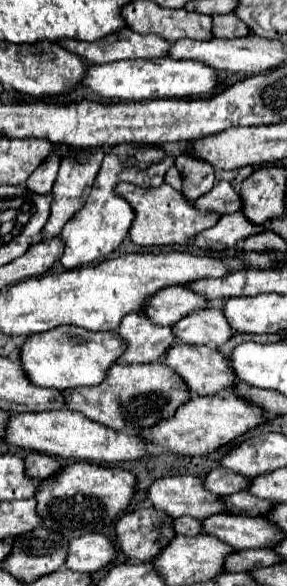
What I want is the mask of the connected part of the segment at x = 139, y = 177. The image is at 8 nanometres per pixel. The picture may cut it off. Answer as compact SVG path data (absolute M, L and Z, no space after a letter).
M175 142L175 144L163 144L161 150L167 154L167 158L159 164L153 164L145 170L139 170L139 168L133 168L133 166L125 166L127 160L131 160L133 152L139 150L139 148L147 148L147 146L131 146L131 144L121 144L121 146L115 146L111 148L111 152L105 156L103 164L101 164L101 170L93 182L93 188L91 188L91 194L85 202L85 206L63 226L61 230L61 240L63 240L63 254L59 258L59 262L65 266L65 270L73 270L73 268L79 268L83 264L89 264L93 260L99 260L99 258L105 258L107 254L111 254L129 234L129 226L135 218L131 206L127 204L127 200L123 200L121 196L117 196L113 192L113 186L117 186L119 182L131 182L131 184L137 184L137 186L159 186L163 184L163 176L165 172L173 166L175 158L181 156L189 144L187 142Z

